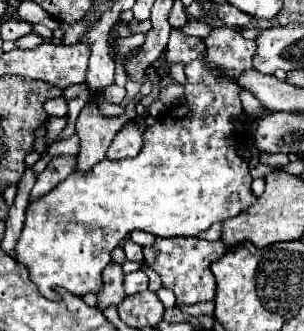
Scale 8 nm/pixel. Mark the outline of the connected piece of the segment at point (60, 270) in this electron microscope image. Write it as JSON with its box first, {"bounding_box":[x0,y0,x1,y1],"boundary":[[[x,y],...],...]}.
{"bounding_box":[16,27,254,299],"boundary":[[[216,27],[210,31],[208,37],[204,37],[204,45],[208,49],[208,57],[212,57],[212,61],[216,61],[216,65],[220,65],[228,77],[212,77],[208,73],[208,69],[204,69],[204,65],[200,65],[200,61],[192,61],[188,65],[184,65],[184,73],[186,73],[186,103],[176,107],[176,109],[170,109],[166,111],[164,117],[160,117],[152,127],[146,129],[144,133],[144,149],[138,157],[132,157],[132,159],[120,159],[120,161],[112,161],[112,159],[102,159],[100,163],[96,163],[90,171],[76,171],[72,173],[70,177],[66,177],[60,185],[56,185],[52,191],[48,191],[46,195],[34,199],[28,209],[26,209],[26,221],[24,221],[24,229],[22,229],[22,235],[16,243],[16,263],[20,263],[22,267],[28,269],[28,275],[32,277],[32,283],[38,287],[40,293],[44,293],[44,297],[48,299],[56,299],[56,293],[54,293],[54,287],[62,287],[66,291],[70,291],[72,295],[86,295],[86,293],[98,293],[100,291],[100,275],[102,275],[102,269],[110,263],[110,253],[114,251],[114,247],[118,247],[124,239],[128,239],[128,235],[136,229],[140,231],[146,231],[146,233],[152,233],[156,237],[198,237],[202,231],[206,231],[212,223],[216,221],[226,221],[230,217],[236,217],[238,213],[242,213],[244,209],[248,209],[250,201],[254,201],[254,193],[250,189],[250,183],[252,183],[252,175],[250,175],[250,169],[248,169],[248,163],[236,153],[236,147],[238,147],[238,137],[236,135],[236,125],[232,121],[232,115],[238,115],[242,113],[242,105],[240,105],[240,97],[238,93],[242,91],[236,81],[232,77],[236,77],[236,73],[242,73],[244,69],[250,69],[252,67],[252,53],[254,53],[254,41],[246,41],[244,37],[240,37],[234,29],[230,27]]]}

